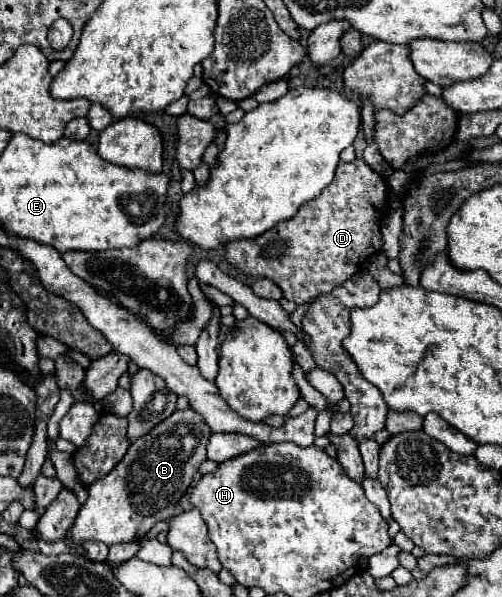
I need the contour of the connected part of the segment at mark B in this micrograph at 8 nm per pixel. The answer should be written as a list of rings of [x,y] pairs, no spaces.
[[[192,407],[176,409],[168,419],[160,421],[150,433],[136,439],[124,459],[102,479],[88,487],[88,501],[68,531],[66,541],[78,543],[96,539],[106,545],[144,539],[154,523],[170,519],[182,495],[194,481],[200,465],[206,461],[206,445],[212,435],[202,415]]]

